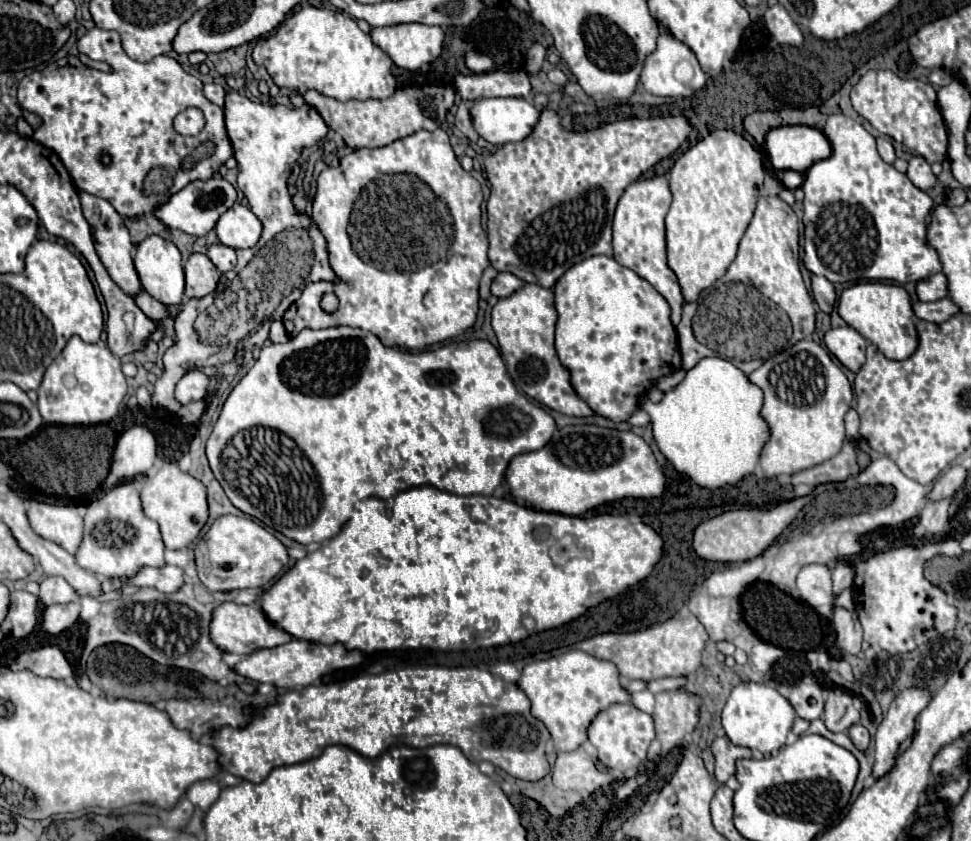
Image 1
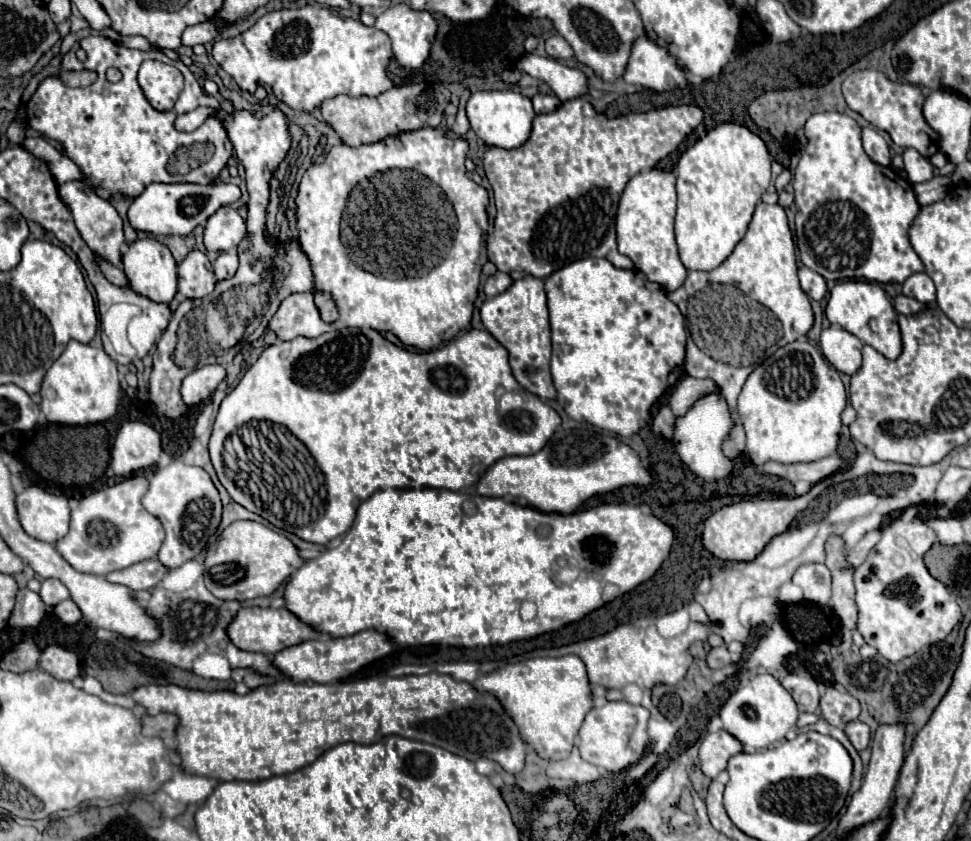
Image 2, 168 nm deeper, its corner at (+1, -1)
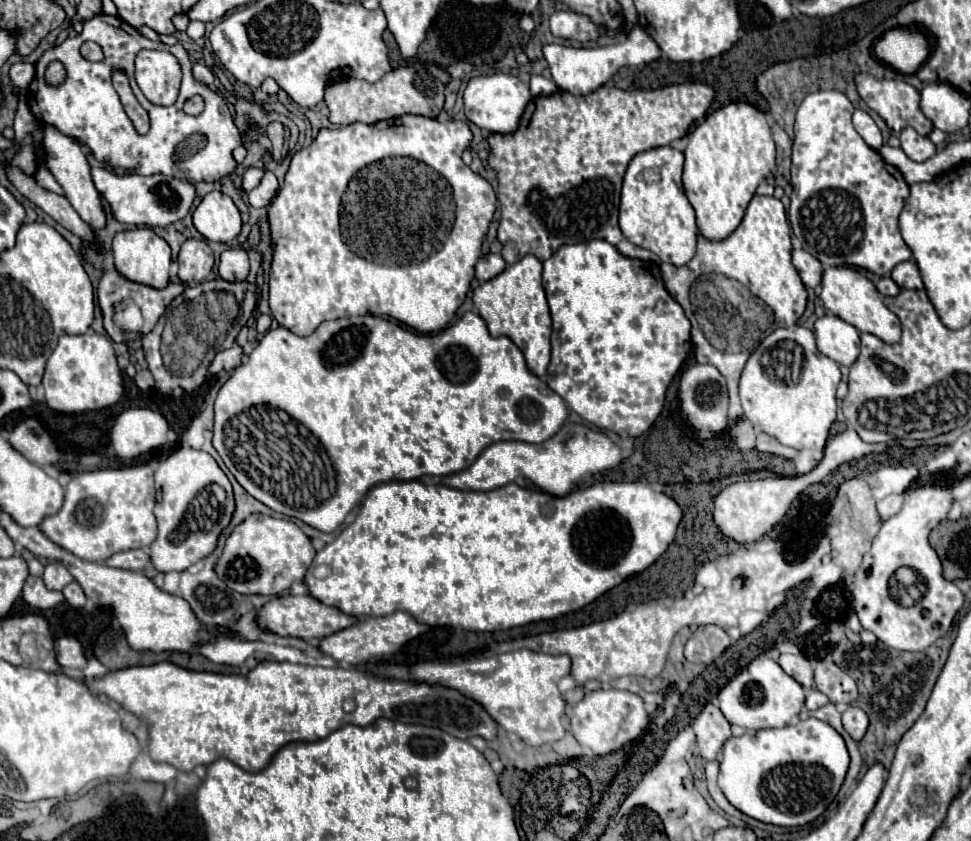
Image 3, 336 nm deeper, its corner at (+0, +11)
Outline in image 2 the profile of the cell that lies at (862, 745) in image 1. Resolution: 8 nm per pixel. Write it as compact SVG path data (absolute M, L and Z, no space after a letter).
M860 720L850 722L850 724L844 728L844 732L846 732L848 740L852 742L852 746L854 746L858 752L864 750L864 748L870 744L870 728L868 728L868 724L864 724L864 722L860 722Z

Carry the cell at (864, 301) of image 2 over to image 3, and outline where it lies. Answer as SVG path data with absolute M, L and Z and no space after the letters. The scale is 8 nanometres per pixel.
M837 266L825 268L823 278L821 278L821 304L827 312L835 314L837 318L849 322L855 326L859 332L869 332L877 338L881 338L887 344L895 344L901 338L901 322L899 318L883 304L875 284L865 278L856 267Z

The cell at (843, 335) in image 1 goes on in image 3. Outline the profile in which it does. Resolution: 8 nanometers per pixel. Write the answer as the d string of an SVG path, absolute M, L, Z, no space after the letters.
M825 314L815 322L815 340L821 354L837 364L851 366L859 356L859 332L833 314Z

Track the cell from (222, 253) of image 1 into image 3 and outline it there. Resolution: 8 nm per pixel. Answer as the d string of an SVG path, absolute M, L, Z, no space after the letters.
M227 248L221 254L219 276L227 282L243 282L249 276L249 258L243 248Z

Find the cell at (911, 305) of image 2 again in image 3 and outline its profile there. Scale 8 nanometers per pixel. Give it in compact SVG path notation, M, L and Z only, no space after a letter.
M881 278L875 286L877 286L877 292L879 292L881 296L895 296L895 294L899 294L899 290L901 290L891 278Z

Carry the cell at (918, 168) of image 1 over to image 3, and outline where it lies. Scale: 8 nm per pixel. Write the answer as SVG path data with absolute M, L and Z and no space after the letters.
M905 128L899 140L901 140L901 150L915 162L925 162L937 152L937 146L927 136L919 136L913 128Z

